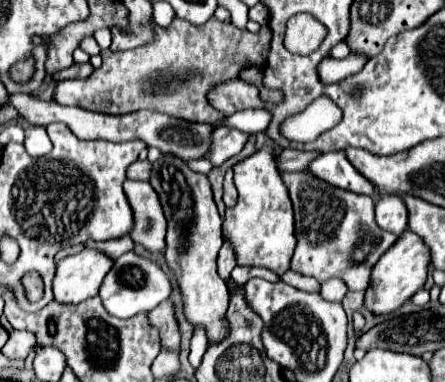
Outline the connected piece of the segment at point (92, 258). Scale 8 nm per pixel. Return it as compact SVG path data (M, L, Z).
M83 249L81 253L65 257L59 261L53 279L55 299L61 303L81 303L95 297L111 265L113 261L97 249Z

